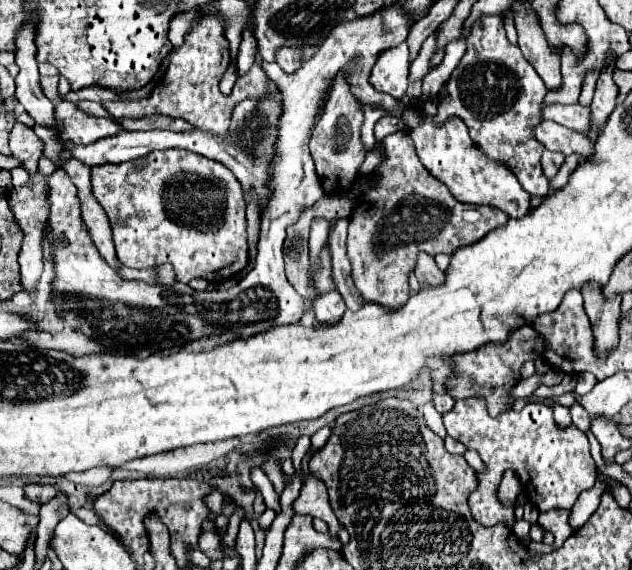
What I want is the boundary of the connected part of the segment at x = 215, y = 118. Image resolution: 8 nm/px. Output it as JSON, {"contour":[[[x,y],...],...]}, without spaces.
{"contour":[[[203,16],[191,32],[185,36],[185,44],[177,48],[171,56],[171,66],[167,68],[163,82],[159,82],[153,92],[141,100],[117,100],[103,102],[105,110],[113,118],[141,118],[149,114],[165,114],[173,118],[185,118],[201,130],[211,130],[213,134],[227,136],[231,114],[227,114],[227,96],[219,90],[219,82],[231,63],[229,42],[225,38],[223,22],[215,16]]]}

